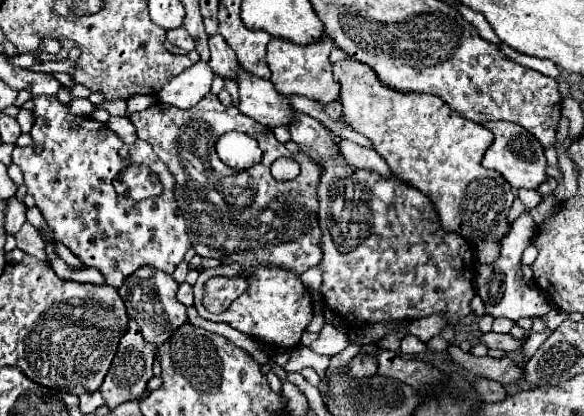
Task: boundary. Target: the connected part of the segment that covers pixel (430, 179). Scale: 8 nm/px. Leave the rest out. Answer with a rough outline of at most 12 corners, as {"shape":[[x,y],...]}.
{"shape":[[336,62],[346,122],[468,244],[510,232],[492,142],[442,98]]}

